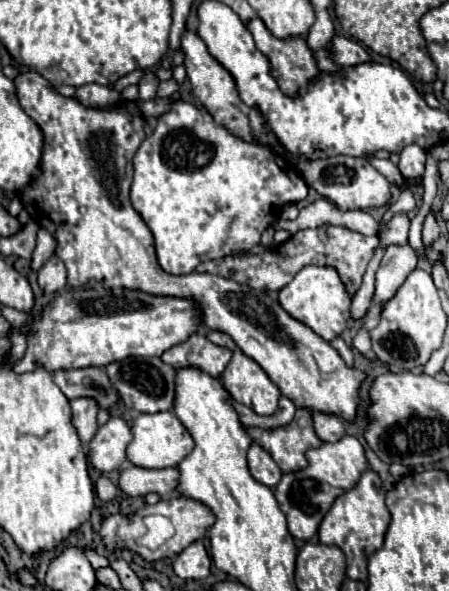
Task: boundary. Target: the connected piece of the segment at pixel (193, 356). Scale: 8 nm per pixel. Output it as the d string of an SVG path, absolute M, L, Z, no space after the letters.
M194 333L188 341L170 347L160 357L172 367L194 365L212 377L218 377L232 359L232 351L210 343L202 333Z

